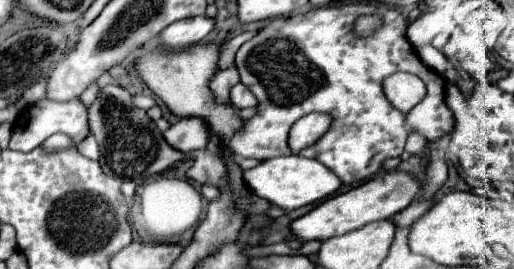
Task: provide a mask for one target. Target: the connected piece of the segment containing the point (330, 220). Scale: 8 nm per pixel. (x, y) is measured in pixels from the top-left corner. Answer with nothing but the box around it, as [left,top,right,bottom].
[291,171,421,241]

